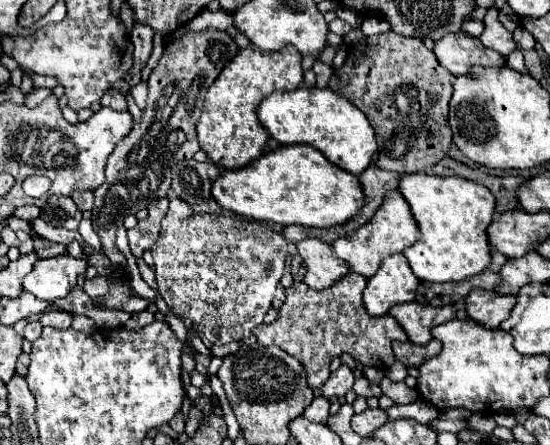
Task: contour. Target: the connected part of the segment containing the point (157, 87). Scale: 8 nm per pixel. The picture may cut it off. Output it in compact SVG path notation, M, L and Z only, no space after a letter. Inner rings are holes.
M225 31L187 33L183 39L165 47L163 57L159 59L147 83L149 97L143 117L141 121L135 121L129 135L115 145L107 159L107 179L95 189L91 221L113 269L125 269L127 263L115 247L117 227L123 225L125 213L137 213L139 209L145 209L149 201L165 197L171 187L171 163L191 159L199 151L195 123L201 115L205 93L221 69L237 55L237 51L239 47Z

